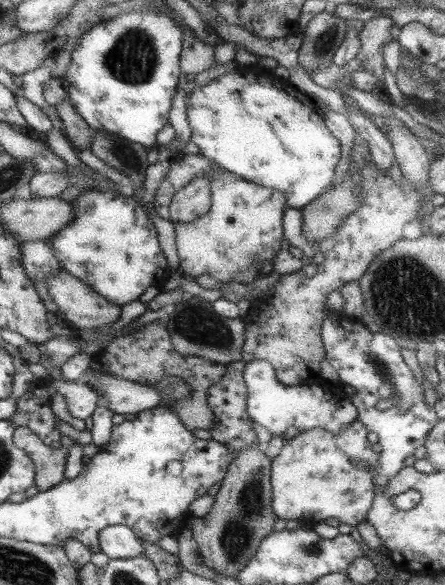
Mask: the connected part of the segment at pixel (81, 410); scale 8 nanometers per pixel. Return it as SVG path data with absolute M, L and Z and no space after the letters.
M50 379L45 389L52 396L55 393L61 394L71 416L75 419L84 420L98 407L98 401L101 399L89 386L87 379L79 381Z

